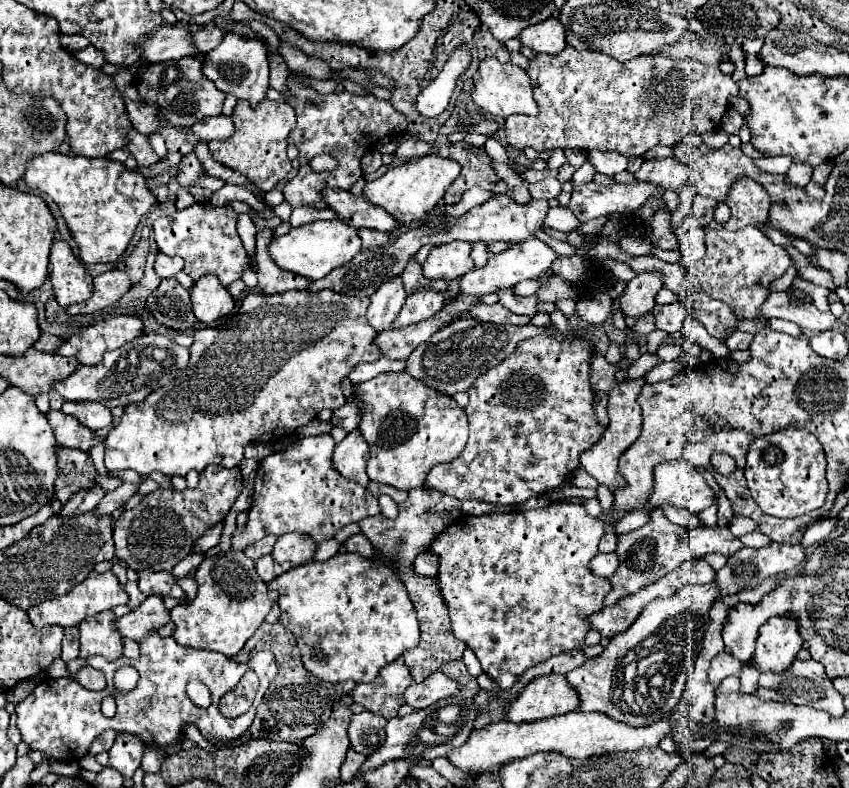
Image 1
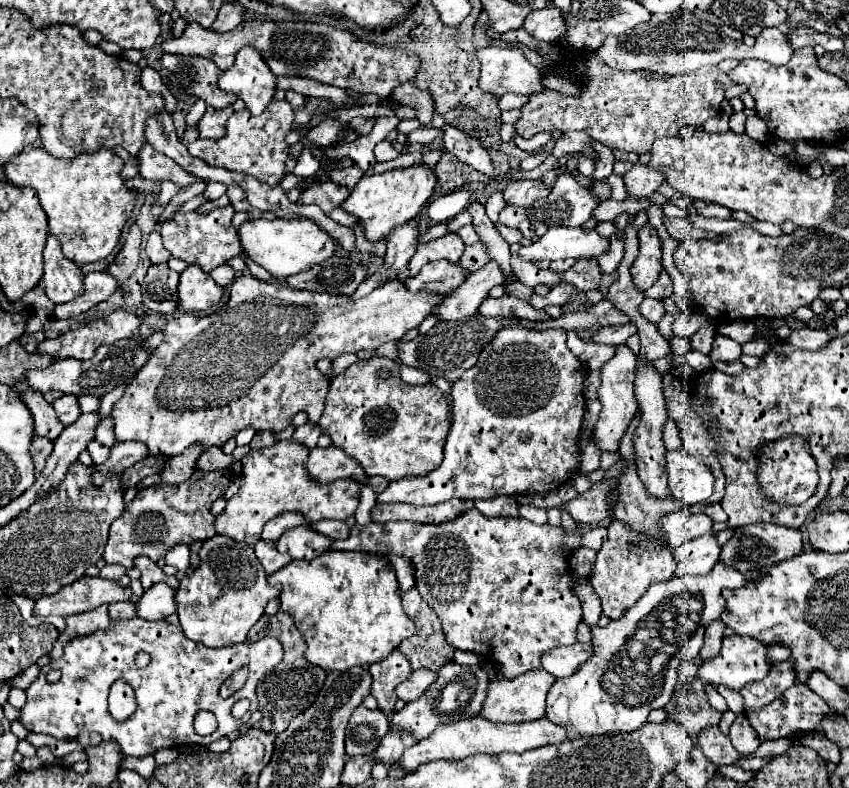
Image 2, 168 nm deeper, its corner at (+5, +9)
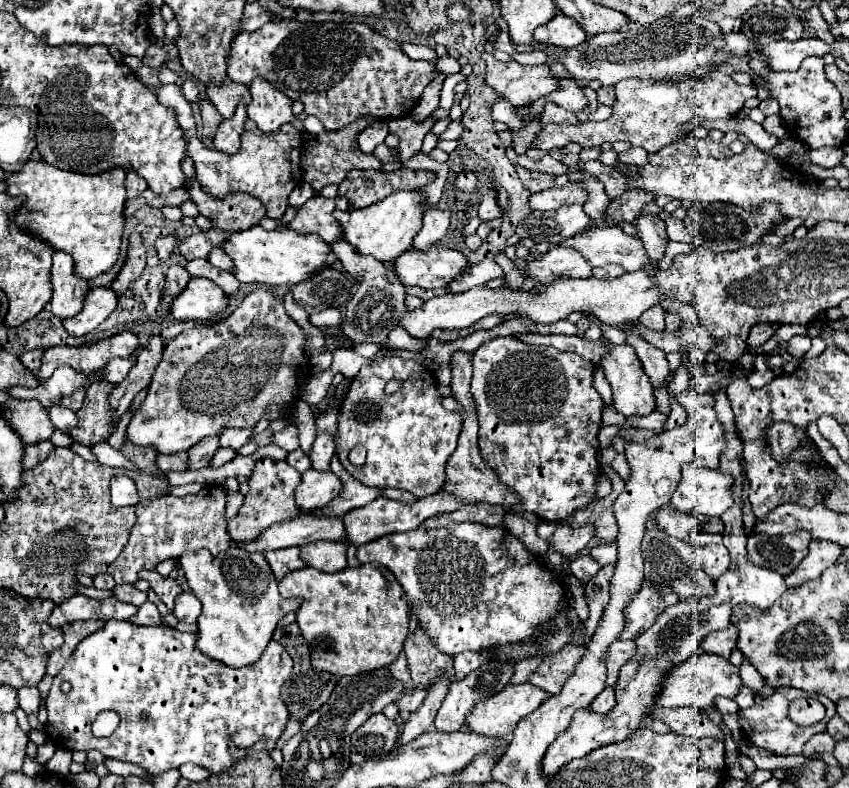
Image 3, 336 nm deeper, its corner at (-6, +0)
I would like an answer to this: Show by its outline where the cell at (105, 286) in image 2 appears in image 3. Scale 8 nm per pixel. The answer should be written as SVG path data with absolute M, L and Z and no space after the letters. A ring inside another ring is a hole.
M91 288L85 308L73 318L65 318L63 326L71 336L83 336L95 330L117 308L117 294L111 288Z

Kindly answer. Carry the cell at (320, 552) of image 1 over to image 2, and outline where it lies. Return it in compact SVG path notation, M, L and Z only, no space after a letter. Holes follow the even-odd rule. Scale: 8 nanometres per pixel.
M470 509L470 513L464 513L442 525L422 525L410 521L380 525L370 521L366 527L354 525L348 539L332 543L332 549L338 551L408 557L414 565L414 587L440 617L448 645L478 653L484 659L492 659L492 663L502 667L502 677L506 679L540 669L540 657L544 651L576 643L576 625L582 621L582 607L574 595L574 575L568 571L566 559L578 547L578 531L566 535L562 527L550 527L548 523L536 525L522 517L488 519L478 509Z

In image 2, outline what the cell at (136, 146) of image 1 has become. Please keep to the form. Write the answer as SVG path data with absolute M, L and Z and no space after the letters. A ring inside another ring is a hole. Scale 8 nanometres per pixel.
M144 145L138 153L138 161L140 161L140 175L144 179L152 179L152 181L174 181L180 187L198 183L202 179L194 177L192 173L180 169L180 165L176 165L170 157L164 157L164 153L158 153L152 149L152 145Z

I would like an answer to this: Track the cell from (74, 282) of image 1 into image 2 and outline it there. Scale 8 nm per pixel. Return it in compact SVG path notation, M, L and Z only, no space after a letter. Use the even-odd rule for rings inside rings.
M48 235L46 249L44 249L44 291L52 303L68 303L82 293L82 281L84 273L80 267L66 259L60 241L56 237Z

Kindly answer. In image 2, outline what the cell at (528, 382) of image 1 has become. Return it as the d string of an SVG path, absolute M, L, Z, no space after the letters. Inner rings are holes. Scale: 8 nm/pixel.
M500 327L496 337L484 347L480 353L476 365L466 371L460 379L452 385L452 397L454 397L454 423L448 433L448 441L444 447L444 461L438 469L428 473L426 477L406 477L400 481L392 481L382 493L376 495L376 503L410 503L410 505L436 505L448 499L494 499L500 495L514 497L522 493L550 493L558 489L560 485L570 481L570 475L580 467L580 447L578 437L582 429L582 419L585 413L584 380L586 367L568 347L566 347L566 333L562 329L546 329L546 331L530 331L522 327Z

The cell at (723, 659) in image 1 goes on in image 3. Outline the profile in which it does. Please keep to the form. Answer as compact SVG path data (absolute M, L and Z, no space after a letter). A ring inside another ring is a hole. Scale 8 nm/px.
M731 624L729 628L725 628L725 630L711 632L711 634L707 634L707 638L703 640L703 650L709 652L709 654L719 654L719 656L729 658L731 650L733 650L735 644L737 644L737 636L739 636L739 630L737 630L733 624Z

